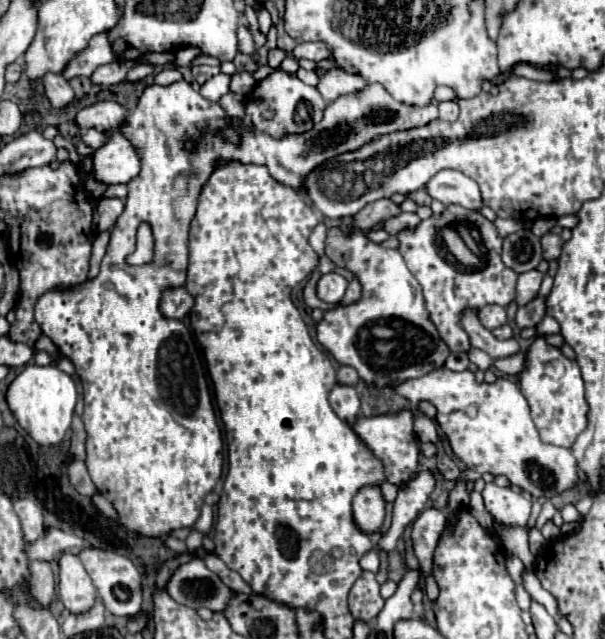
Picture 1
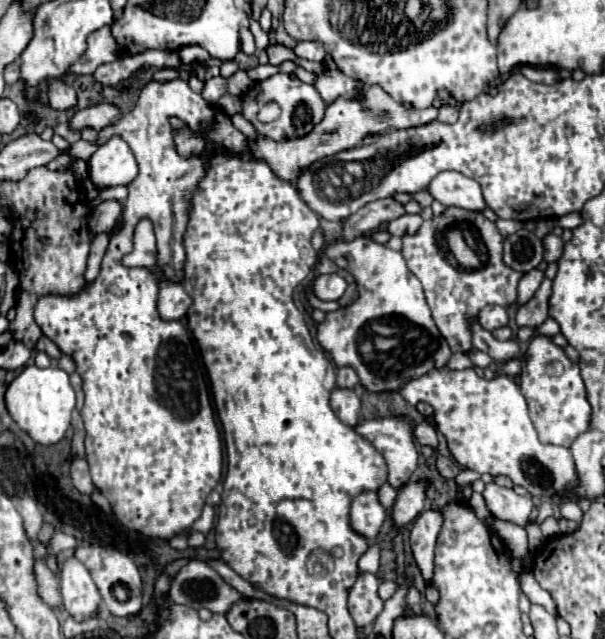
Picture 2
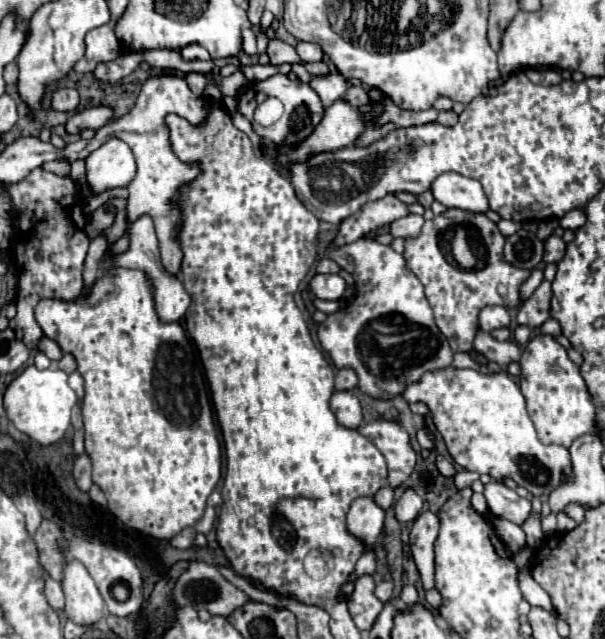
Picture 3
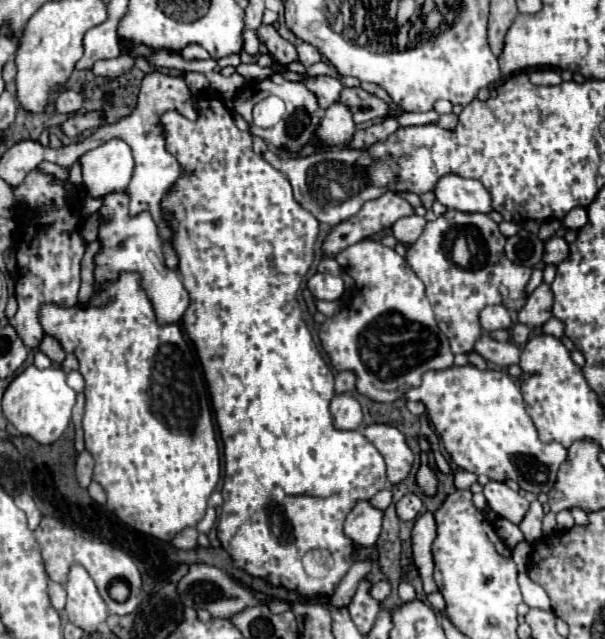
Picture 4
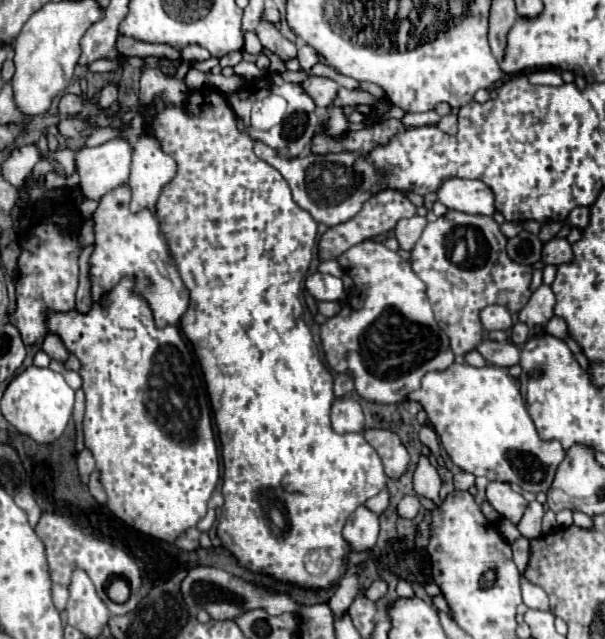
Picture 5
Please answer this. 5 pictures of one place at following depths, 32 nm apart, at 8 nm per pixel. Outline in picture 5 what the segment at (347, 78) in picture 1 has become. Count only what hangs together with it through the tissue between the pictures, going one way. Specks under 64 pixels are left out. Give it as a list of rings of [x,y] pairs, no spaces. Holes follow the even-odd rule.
[[[310,76],[308,80],[302,82],[304,92],[314,100],[318,108],[328,108],[332,98],[336,96],[338,84],[330,78],[320,78],[320,76]]]

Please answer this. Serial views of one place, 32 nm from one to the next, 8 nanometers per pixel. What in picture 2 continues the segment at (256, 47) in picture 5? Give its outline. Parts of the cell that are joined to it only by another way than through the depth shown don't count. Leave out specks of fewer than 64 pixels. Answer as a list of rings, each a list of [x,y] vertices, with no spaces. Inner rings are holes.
[[[240,28],[240,46],[244,54],[256,54],[256,44],[254,44],[254,36],[248,28]]]

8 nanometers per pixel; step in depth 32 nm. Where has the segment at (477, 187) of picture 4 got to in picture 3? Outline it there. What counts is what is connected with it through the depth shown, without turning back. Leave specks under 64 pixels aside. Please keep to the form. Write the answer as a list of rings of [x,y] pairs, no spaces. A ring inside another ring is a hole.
[[[446,172],[438,176],[432,184],[434,198],[446,208],[460,208],[468,212],[488,212],[490,204],[478,180],[460,176],[456,172]]]

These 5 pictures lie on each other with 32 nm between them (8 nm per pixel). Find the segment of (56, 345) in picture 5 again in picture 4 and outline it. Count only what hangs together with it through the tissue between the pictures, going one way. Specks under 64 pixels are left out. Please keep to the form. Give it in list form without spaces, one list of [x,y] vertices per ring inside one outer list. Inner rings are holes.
[[[46,336],[46,338],[42,340],[40,350],[42,350],[48,358],[66,358],[64,348],[62,348],[62,346],[60,346],[60,342],[58,342],[56,338],[52,338],[52,336]]]

